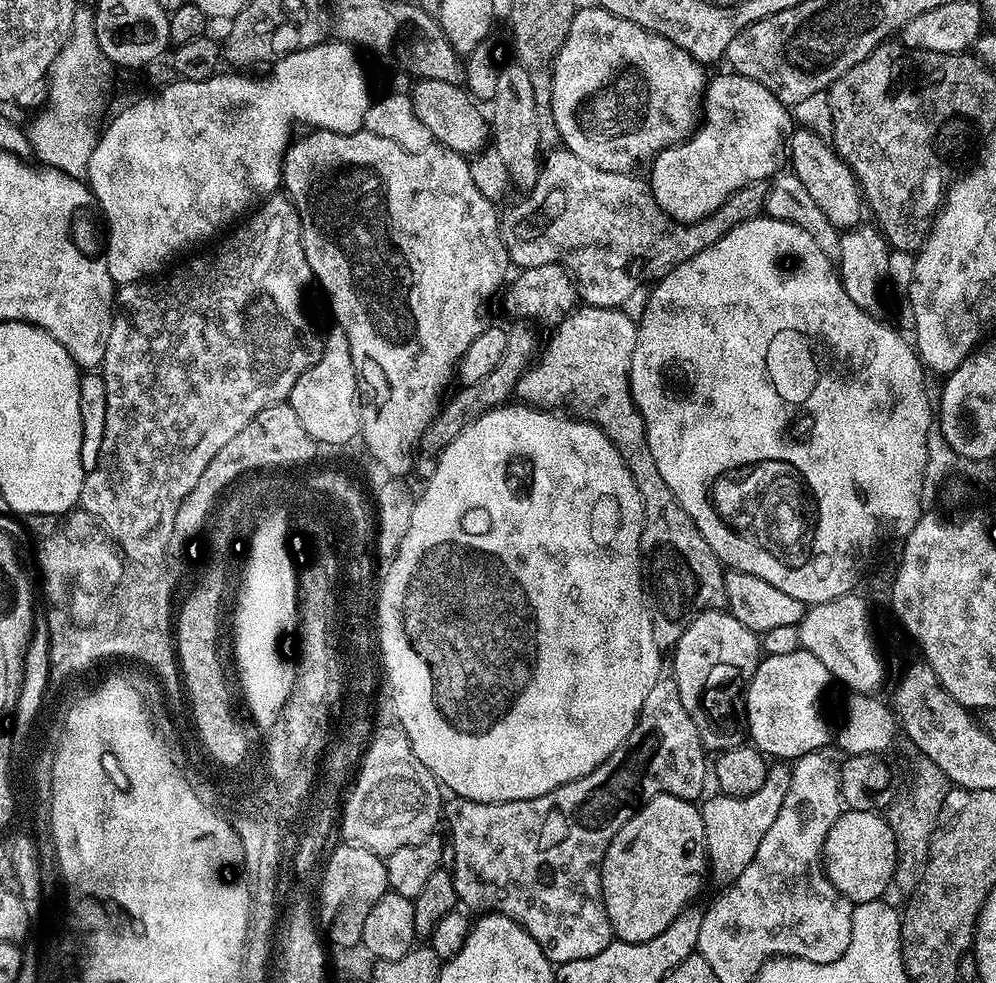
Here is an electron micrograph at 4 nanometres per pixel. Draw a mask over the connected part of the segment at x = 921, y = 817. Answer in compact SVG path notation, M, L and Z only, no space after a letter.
M925 758L918 760L912 768L913 774L916 775L916 785L913 786L912 793L909 796L901 795L886 809L888 825L894 830L896 838L896 874L894 880L897 885L901 884L908 891L908 894L915 893L924 880L924 871L928 865L932 839L936 829L940 826L942 802L950 787L946 774L938 766Z

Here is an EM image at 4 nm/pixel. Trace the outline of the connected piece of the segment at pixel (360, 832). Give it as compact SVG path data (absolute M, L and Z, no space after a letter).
M393 726L385 732L377 731L367 745L354 783L342 804L343 839L381 858L394 850L420 844L437 831L439 820L441 823L440 792L440 781L416 757L403 730Z

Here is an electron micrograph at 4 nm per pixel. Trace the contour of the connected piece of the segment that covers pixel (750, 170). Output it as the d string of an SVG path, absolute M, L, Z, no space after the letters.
M728 70L725 76L716 76L713 80L711 77L702 97L702 119L698 127L687 140L671 144L669 148L657 152L650 161L650 183L658 206L662 206L662 210L666 210L666 214L676 220L692 224L718 210L724 199L742 185L751 184L753 180L767 181L777 171L776 159L782 156L786 133L793 127L787 106L789 107L771 88L750 76L742 76L735 70Z

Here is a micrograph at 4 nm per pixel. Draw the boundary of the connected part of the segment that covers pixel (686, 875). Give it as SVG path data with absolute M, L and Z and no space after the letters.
M661 794L637 808L630 822L626 822L626 826L614 834L614 842L610 842L600 867L602 898L615 939L635 944L650 942L650 938L658 938L658 934L662 934L670 922L684 913L691 900L699 898L704 879L710 876L705 838L702 814L693 801Z

